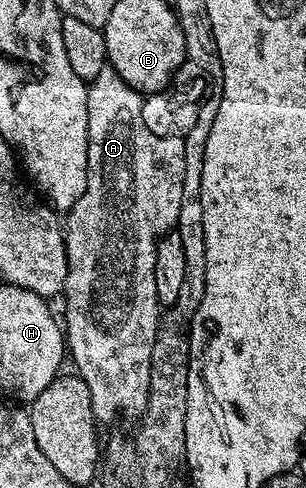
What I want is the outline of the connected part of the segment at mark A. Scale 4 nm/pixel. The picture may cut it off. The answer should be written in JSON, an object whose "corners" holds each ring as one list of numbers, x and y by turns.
{"corners":[[110,67,103,69,97,79,89,82,87,87,87,182,85,195,73,203,73,207,66,210,63,237,65,238,65,251,67,252,67,278,63,284,61,302,63,301,63,317,65,322,66,352,75,360,74,368,78,376,85,379,89,387,89,395,93,399,93,415,100,426,106,427,114,423,118,417,138,418,147,410,149,399,149,379,151,378,151,360,153,359,153,343,157,339,159,322,161,320,161,306,157,295,157,282,153,280,153,271,157,263,157,247,159,241,178,226,181,215,181,191,185,187,185,147,183,137,158,137,147,126,143,118,144,94,129,87,117,71]]}

